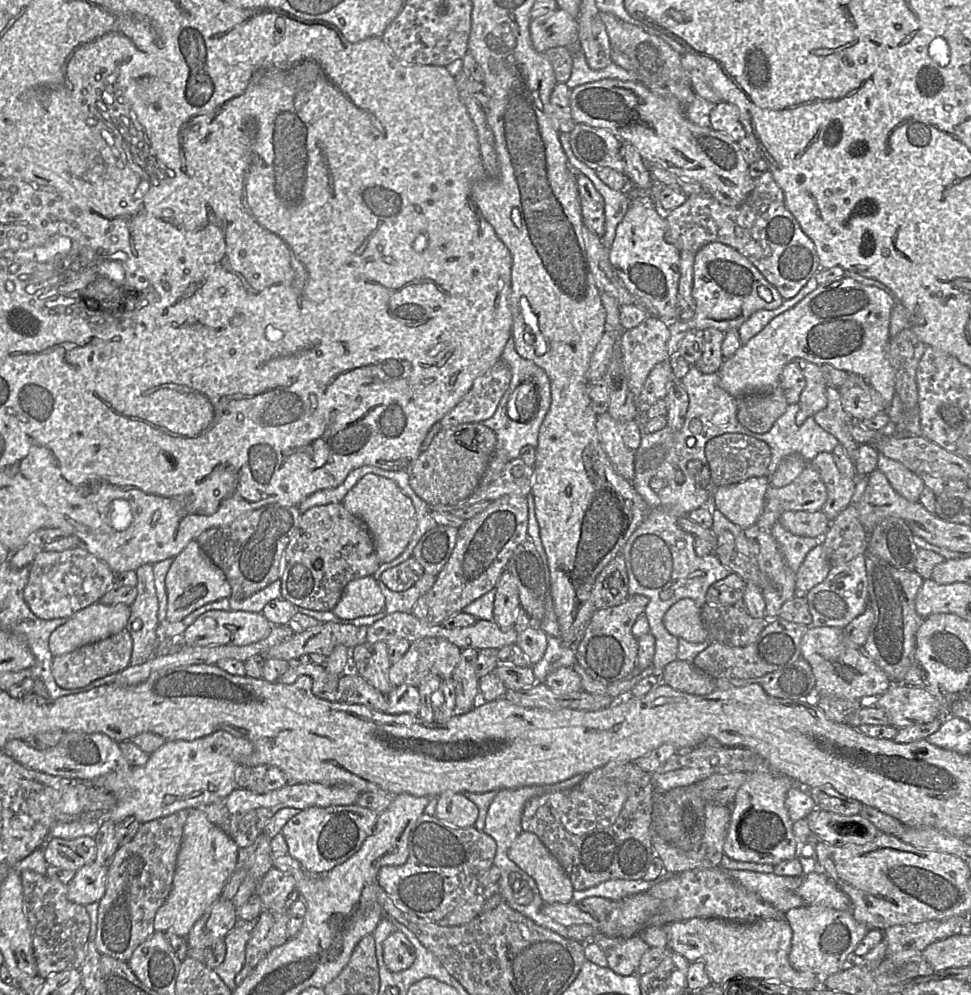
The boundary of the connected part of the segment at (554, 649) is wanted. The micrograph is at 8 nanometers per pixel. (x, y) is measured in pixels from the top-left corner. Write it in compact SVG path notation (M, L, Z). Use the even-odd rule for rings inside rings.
M548 635L547 649L543 658L532 666L537 682L543 683L546 677L562 667L572 667L574 654L570 647L563 645L559 638Z

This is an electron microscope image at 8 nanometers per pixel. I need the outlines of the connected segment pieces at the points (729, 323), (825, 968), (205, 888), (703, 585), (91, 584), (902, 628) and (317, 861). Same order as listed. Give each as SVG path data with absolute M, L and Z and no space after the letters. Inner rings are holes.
M710 243L694 256L692 297L695 302L694 316L689 320L669 322L668 353L678 356L681 341L695 331L714 328L721 331L737 329L755 312L774 310L784 298L760 271L734 248L721 243Z
M805 905L786 911L784 919L793 933L788 956L790 964L797 971L812 972L823 979L849 963L856 946L869 931L865 924L854 918L851 909L835 910L821 905Z
M201 808L190 809L183 828L172 888L156 912L155 930L186 938L194 923L220 897L236 869L239 849L223 830L208 820Z
M634 465L633 487L650 507L650 511L629 537L620 554L623 556L628 575L628 596L641 594L649 599L644 614L648 619L649 632L655 638L651 665L654 668L653 675L658 677L670 662L675 659L692 662L711 643L708 639L701 643L692 643L670 634L663 625L663 616L666 611L684 598L692 599L701 609L706 604L705 597L709 587L733 573L714 553L703 557L696 555L694 549L696 537L685 532L678 525L680 518L685 518L691 511L711 503L713 491L697 487L696 470L694 475L688 471L685 473L677 471L675 483L667 484L662 491L656 493L650 487L650 480L658 471L654 468L637 473Z
M81 546L64 551L41 551L29 566L30 575L24 587L23 597L31 611L44 620L69 618L81 609L99 602L116 581L116 573Z
M866 553L866 572L869 589L869 607L874 612L874 622L862 651L889 677L892 684L901 684L908 671L916 664L916 633L923 618L916 612L916 596L924 578L915 571L897 569L871 553Z
M355 803L324 808L313 806L299 810L280 833L287 843L288 855L298 860L305 870L327 873L361 848L365 839L372 834L377 818L377 812Z

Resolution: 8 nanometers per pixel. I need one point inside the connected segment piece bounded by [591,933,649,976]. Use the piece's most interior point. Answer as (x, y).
(623, 955)

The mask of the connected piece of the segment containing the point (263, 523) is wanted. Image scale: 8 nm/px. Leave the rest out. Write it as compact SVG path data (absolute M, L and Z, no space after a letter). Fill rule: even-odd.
M268 504L240 516L226 526L202 532L195 541L224 572L232 590L230 597L244 600L280 578L285 565L285 551L298 529L301 514L297 506Z

